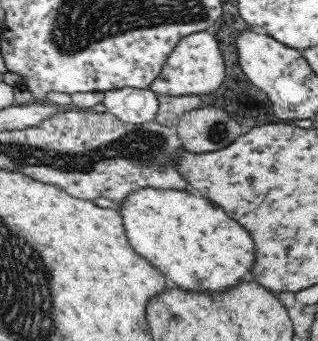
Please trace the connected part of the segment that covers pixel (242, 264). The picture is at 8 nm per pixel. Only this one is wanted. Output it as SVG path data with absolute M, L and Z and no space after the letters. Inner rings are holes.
M144 188L130 194L119 212L124 219L124 228L130 245L136 252L140 252L140 256L150 260L178 288L200 293L220 293L222 290L233 289L241 282L255 280L253 266L257 260L256 243L252 235L208 198L184 190Z

